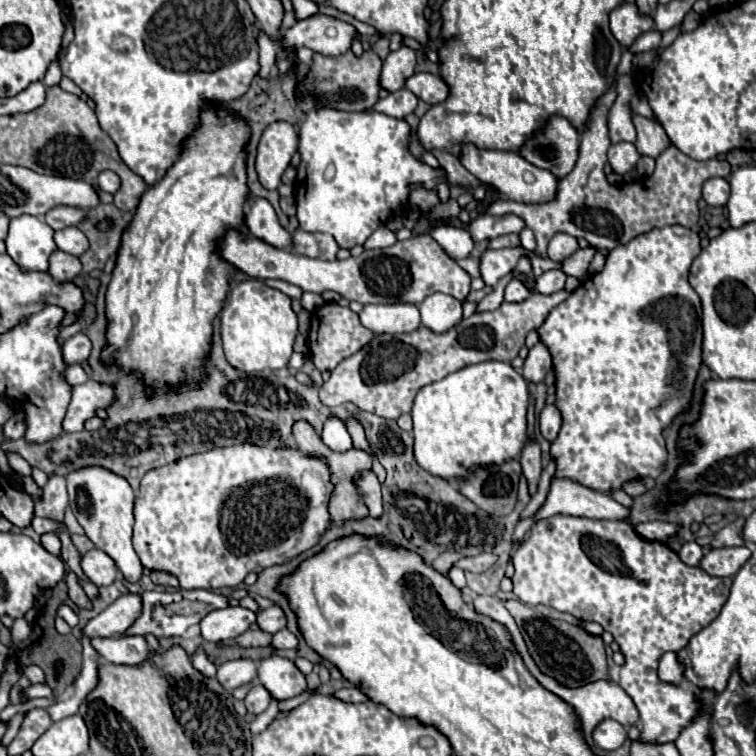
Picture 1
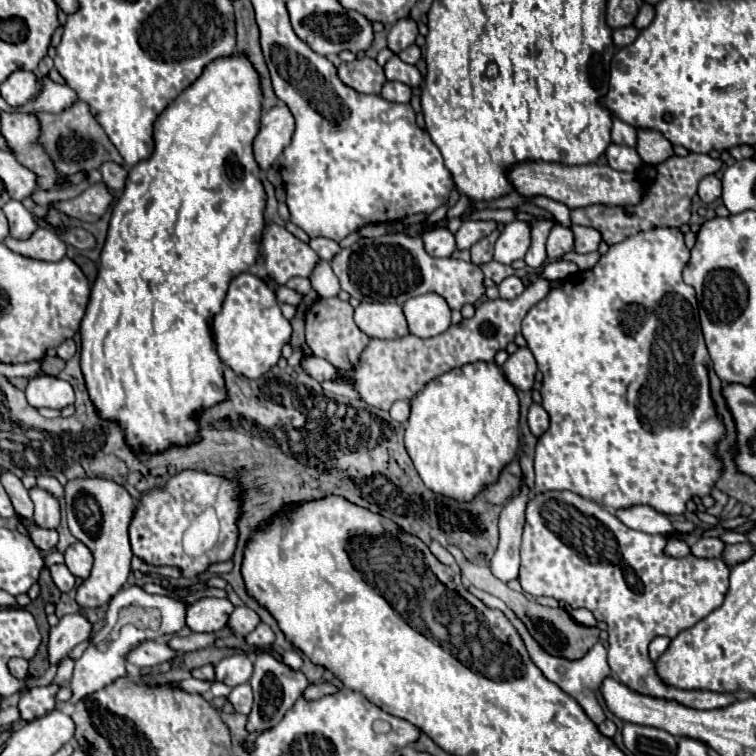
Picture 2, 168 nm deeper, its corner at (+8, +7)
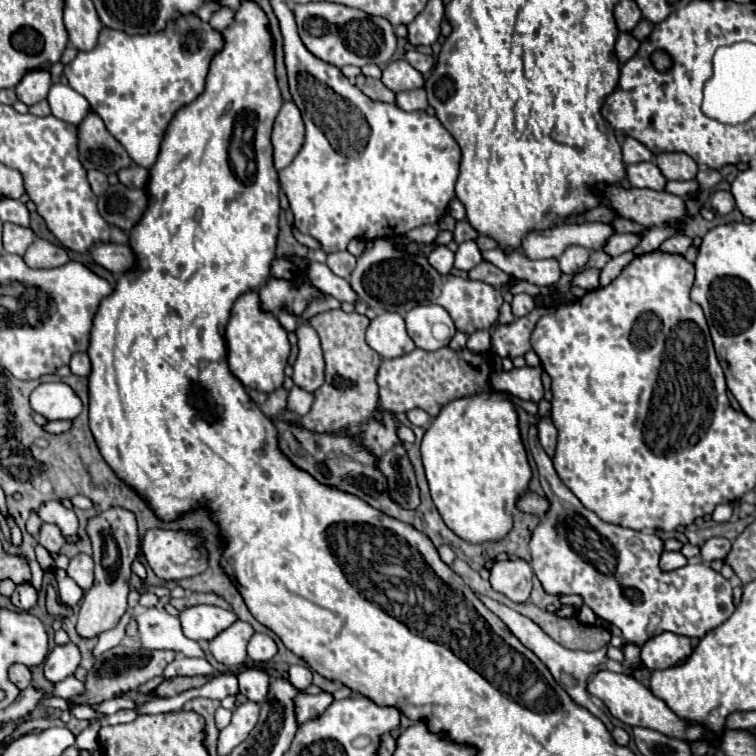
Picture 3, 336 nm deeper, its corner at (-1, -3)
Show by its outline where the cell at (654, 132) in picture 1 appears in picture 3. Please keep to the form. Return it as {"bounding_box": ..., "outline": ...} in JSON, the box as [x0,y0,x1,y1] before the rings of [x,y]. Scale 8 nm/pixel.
{"bounding_box":[655,153,697,181],"outline":[[[661,153],[655,163],[669,181],[691,181],[697,175],[697,163],[685,153]]]}

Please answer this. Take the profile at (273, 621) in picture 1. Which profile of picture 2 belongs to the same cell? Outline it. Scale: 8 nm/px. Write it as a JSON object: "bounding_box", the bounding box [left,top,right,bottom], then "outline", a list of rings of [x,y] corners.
{"bounding_box":[228,605,260,637],"outline":[[[246,605],[236,607],[234,613],[230,615],[230,621],[228,621],[230,629],[232,629],[234,635],[238,635],[238,637],[246,637],[252,629],[256,629],[258,623],[260,623],[258,613],[252,611],[252,609],[248,609]]]}

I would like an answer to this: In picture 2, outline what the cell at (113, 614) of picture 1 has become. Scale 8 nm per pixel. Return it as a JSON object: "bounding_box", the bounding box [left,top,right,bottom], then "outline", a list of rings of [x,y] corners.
{"bounding_box":[48,613,92,663],"outline":[[[84,613],[64,615],[56,627],[50,629],[50,643],[48,643],[48,657],[50,663],[62,661],[78,643],[90,639],[92,623],[86,619]]]}

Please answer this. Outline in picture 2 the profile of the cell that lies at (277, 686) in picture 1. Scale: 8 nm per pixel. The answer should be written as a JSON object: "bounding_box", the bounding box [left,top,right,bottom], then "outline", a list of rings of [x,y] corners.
{"bounding_box":[246,653,308,751],"outline":[[[258,653],[256,661],[254,661],[254,673],[252,673],[250,685],[254,689],[254,707],[252,707],[252,711],[248,715],[248,731],[250,731],[250,735],[246,737],[248,751],[252,751],[252,743],[254,743],[256,735],[260,731],[276,725],[284,717],[284,713],[294,705],[294,701],[308,687],[308,679],[304,677],[302,671],[290,669],[286,663],[278,661],[274,655],[270,655],[270,653]]]}

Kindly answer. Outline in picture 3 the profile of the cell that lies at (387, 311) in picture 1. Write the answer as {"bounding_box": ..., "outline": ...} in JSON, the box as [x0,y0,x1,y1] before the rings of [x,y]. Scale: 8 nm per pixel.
{"bounding_box":[367,313,415,359],"outline":[[[383,313],[369,323],[367,345],[383,359],[395,359],[415,349],[415,343],[405,331],[405,321],[399,313]]]}

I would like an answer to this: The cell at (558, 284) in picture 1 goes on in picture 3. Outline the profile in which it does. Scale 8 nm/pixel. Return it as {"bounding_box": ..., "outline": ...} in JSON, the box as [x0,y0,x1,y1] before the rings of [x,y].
{"bounding_box":[573,269,599,289],"outline":[[[583,269],[581,273],[575,275],[573,279],[573,285],[579,285],[583,289],[597,289],[599,287],[599,269]]]}

